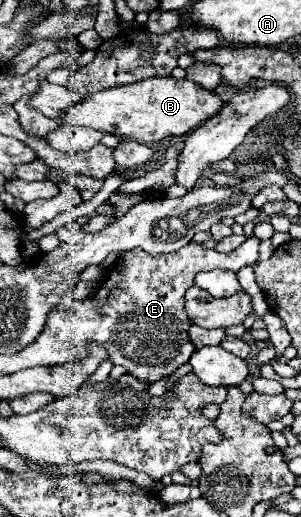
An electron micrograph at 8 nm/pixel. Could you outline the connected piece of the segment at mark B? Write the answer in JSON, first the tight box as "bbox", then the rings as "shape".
{"bbox":[60,78,222,144],"shape":[[[146,78],[140,82],[104,88],[94,92],[76,104],[72,104],[60,118],[62,126],[88,126],[98,132],[110,132],[120,138],[136,140],[142,144],[158,142],[170,136],[190,134],[194,128],[210,120],[222,108],[222,100],[214,92],[204,92],[204,88],[184,80],[168,78]]]}

